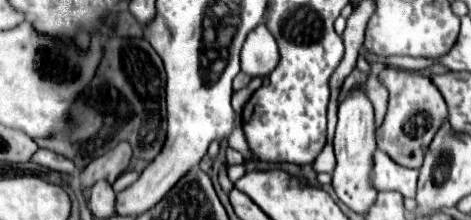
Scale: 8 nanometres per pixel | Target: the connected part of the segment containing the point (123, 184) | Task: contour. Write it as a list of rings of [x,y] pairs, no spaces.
[[[126,171],[126,173],[122,173],[122,175],[114,181],[112,187],[114,187],[114,191],[118,193],[118,191],[124,191],[128,185],[132,185],[136,179],[138,179],[138,173],[136,173],[136,171]]]

